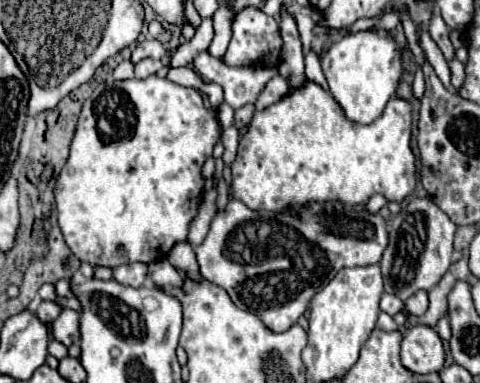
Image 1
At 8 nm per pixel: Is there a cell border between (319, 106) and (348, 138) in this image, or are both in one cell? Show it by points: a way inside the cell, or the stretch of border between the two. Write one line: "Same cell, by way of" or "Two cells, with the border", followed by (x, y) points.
Same cell, by way of (337, 118)

